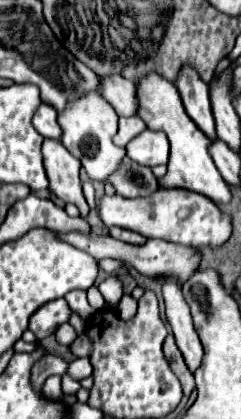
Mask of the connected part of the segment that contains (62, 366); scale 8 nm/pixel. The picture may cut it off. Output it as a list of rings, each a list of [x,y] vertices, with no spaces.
[[[46,357],[44,361],[38,361],[34,371],[32,371],[32,381],[36,383],[36,391],[42,389],[42,383],[50,377],[50,375],[66,375],[68,369],[68,361],[64,359],[52,359]]]

